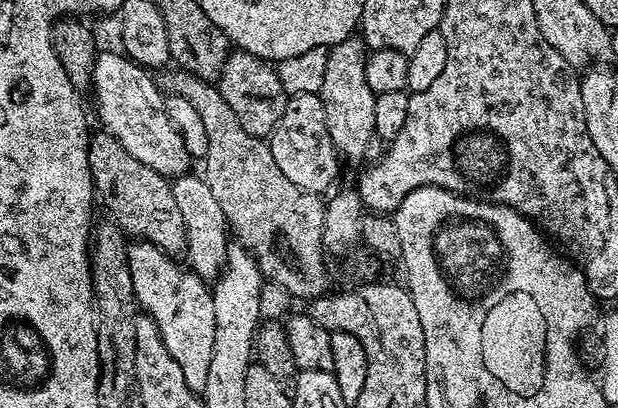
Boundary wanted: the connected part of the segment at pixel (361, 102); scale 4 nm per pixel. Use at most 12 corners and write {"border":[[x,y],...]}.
{"border":[[363,38],[333,45],[319,96],[337,155],[363,160],[377,95]]}

